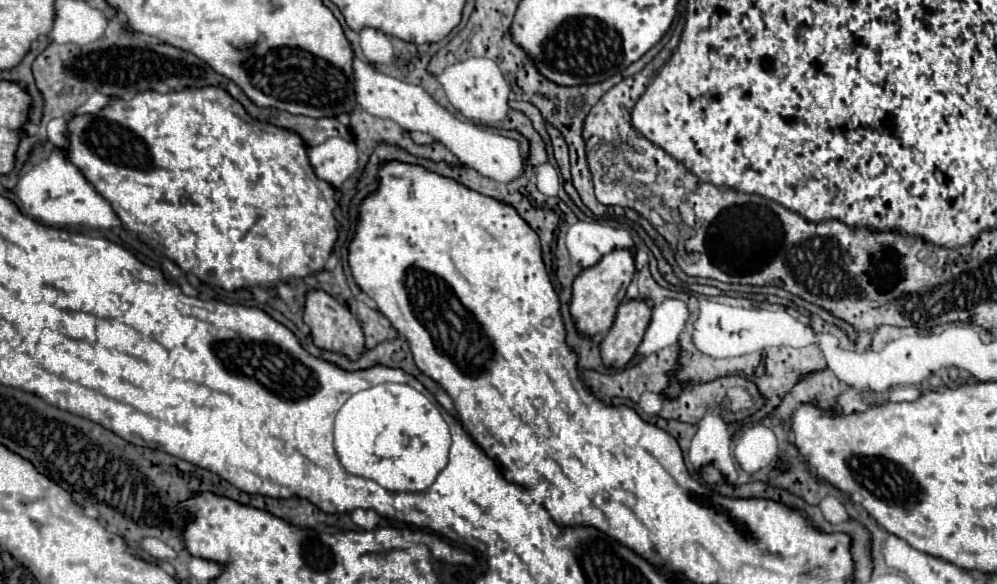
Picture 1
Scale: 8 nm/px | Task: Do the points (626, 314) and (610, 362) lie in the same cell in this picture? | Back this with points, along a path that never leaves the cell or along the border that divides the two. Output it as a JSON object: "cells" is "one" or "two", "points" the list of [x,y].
{"cells":"one","points":[[612,338]]}

